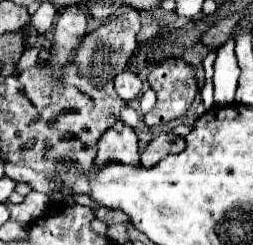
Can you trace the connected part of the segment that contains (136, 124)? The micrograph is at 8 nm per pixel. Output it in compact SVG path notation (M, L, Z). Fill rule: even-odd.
M124 105L124 107L122 107L120 119L122 119L122 121L126 121L126 123L128 123L130 127L134 127L134 129L140 129L140 127L142 127L142 119L140 119L138 111L136 111L136 109L132 109L130 105Z

